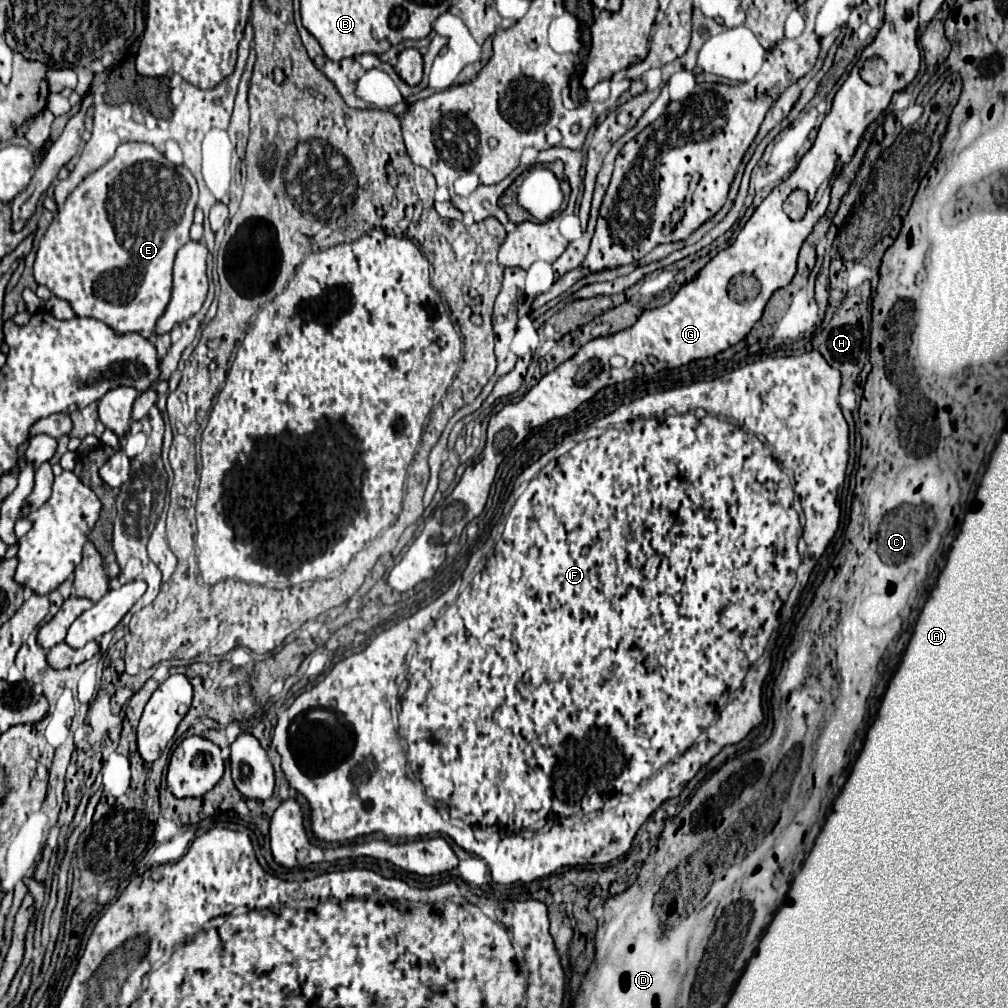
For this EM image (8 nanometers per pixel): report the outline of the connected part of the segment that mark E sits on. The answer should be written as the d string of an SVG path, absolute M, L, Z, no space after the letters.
M122 144L116 158L86 176L54 216L36 252L34 278L56 298L70 302L76 316L102 320L118 334L146 332L148 336L170 302L174 256L190 240L196 202L198 186L186 166L182 166L182 178L176 178L176 170L154 146Z

